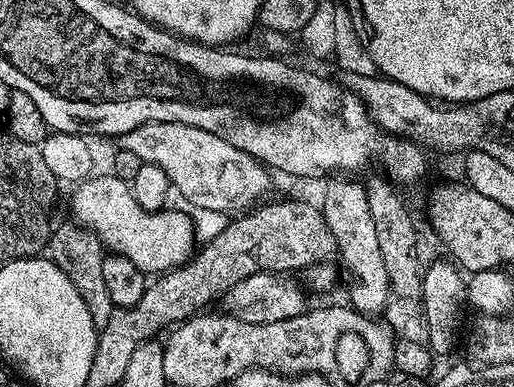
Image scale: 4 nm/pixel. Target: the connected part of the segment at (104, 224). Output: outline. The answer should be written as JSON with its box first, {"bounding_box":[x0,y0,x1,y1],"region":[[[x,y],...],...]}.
{"bounding_box":[73,173,196,275],"region":[[[113,173],[92,175],[78,183],[73,191],[73,220],[95,234],[107,250],[129,258],[145,275],[159,275],[176,269],[194,255],[196,225],[193,218],[173,207],[158,213],[145,211],[135,202],[131,186]]]}

